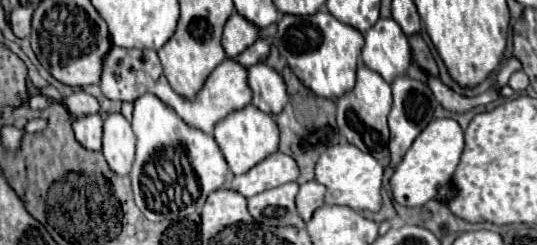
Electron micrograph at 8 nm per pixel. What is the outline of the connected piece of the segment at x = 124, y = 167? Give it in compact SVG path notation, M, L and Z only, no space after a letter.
M110 113L104 119L102 153L114 173L128 175L134 161L134 133L120 113Z

